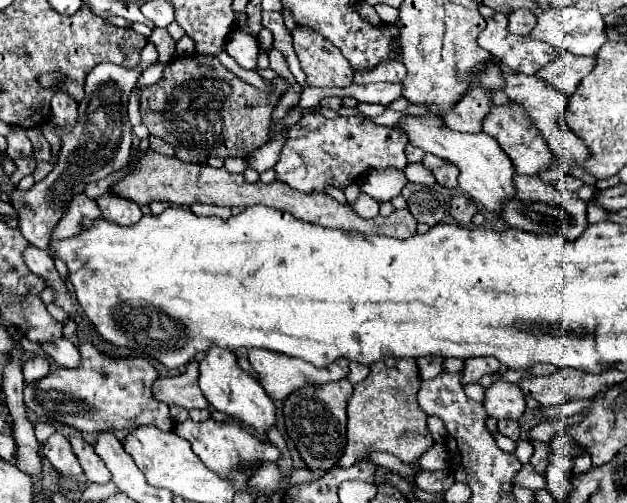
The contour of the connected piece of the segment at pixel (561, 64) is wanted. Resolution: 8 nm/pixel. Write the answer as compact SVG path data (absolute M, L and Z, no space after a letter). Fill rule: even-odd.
M562 52L548 66L538 70L538 76L556 90L570 96L580 84L580 80L594 70L594 66L596 66L594 56L576 56L572 52Z

